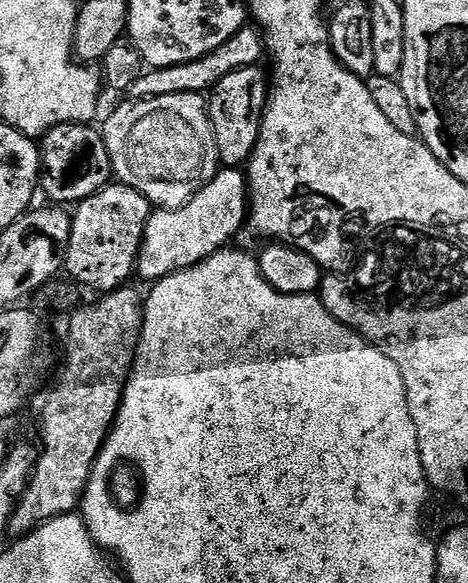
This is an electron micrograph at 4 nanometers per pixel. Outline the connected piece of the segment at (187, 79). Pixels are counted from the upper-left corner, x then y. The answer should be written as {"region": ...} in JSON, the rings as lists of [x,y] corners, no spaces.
{"region":[[[245,23],[238,31],[238,35],[234,35],[234,39],[228,39],[222,47],[218,47],[218,51],[210,51],[210,55],[202,55],[202,59],[194,63],[182,63],[178,67],[148,69],[141,73],[130,90],[130,97],[132,101],[145,101],[162,95],[182,95],[183,93],[204,95],[215,89],[218,83],[222,83],[226,75],[259,66],[260,60],[265,60],[265,57],[266,50],[261,30],[255,24]]]}

